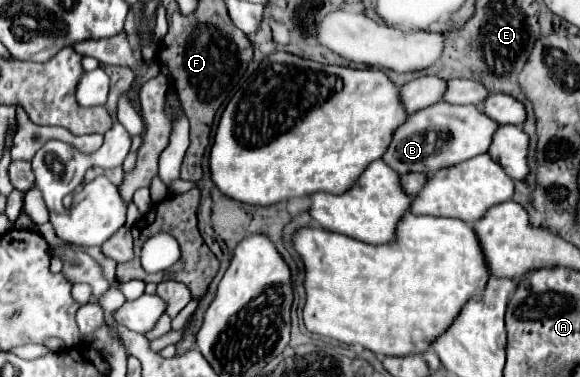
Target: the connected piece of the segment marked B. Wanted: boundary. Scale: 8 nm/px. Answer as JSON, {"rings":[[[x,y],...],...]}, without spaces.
{"rings":[[[438,102],[408,114],[406,122],[394,130],[392,142],[388,144],[380,160],[396,170],[400,176],[408,172],[430,174],[438,168],[454,166],[460,160],[484,154],[490,146],[490,136],[494,134],[494,128],[498,128],[498,124],[494,124],[494,120],[490,120],[488,116],[482,116],[476,106],[454,106]]]}

